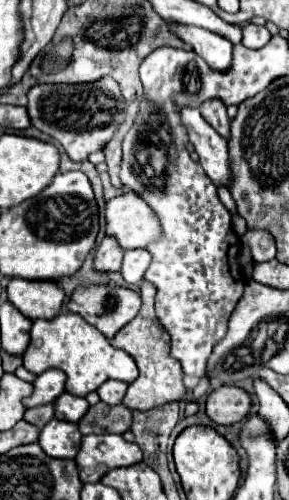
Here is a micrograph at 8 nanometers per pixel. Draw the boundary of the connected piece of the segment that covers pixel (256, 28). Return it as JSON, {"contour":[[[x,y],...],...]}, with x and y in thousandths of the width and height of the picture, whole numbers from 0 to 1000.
{"contour":[[[862,46],[841,54],[841,90],[862,98],[896,98],[896,94],[924,90],[931,78],[938,78],[938,66],[910,50]]]}

